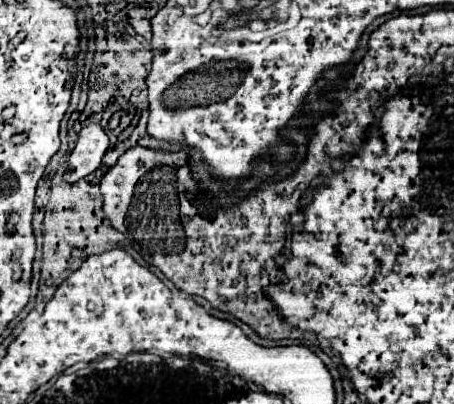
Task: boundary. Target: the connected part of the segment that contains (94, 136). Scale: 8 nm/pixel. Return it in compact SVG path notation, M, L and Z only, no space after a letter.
M86 125L80 131L78 143L68 157L68 169L64 173L66 183L76 183L96 171L108 149L108 137L100 125Z

